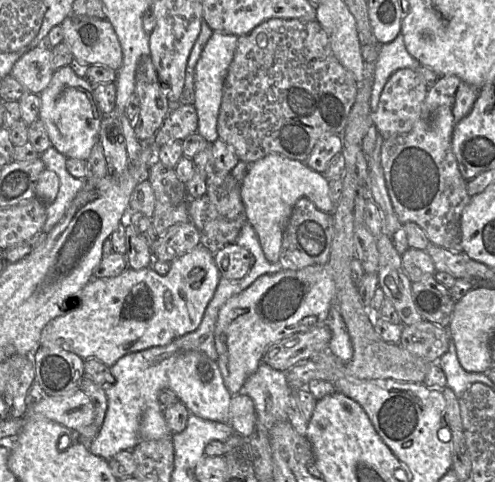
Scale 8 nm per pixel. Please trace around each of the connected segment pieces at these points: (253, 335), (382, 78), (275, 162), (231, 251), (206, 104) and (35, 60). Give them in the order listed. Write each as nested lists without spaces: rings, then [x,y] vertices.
[[[326,264],[307,266],[299,270],[282,269],[274,274],[264,274],[244,291],[228,299],[219,310],[214,330],[215,348],[218,353],[216,362],[228,391],[233,396],[242,392],[246,380],[256,372],[270,345],[291,334],[325,325],[334,298],[335,284]]]
[[[401,33],[390,43],[381,45],[370,98],[371,113],[378,108],[383,88],[395,71],[403,68],[418,69],[420,65],[420,62],[407,51]]]
[[[272,153],[253,163],[241,182],[241,198],[247,221],[254,228],[266,259],[279,261],[284,230],[297,200],[306,197],[321,211],[334,213],[336,205],[330,197],[329,180],[322,174],[300,162]]]
[[[232,243],[214,254],[220,275],[228,280],[243,278],[254,264],[254,256],[246,248]]]
[[[216,31],[213,32],[195,67],[193,105],[198,115],[197,133],[199,133],[208,143],[214,143],[219,138],[217,122],[222,102],[223,87],[228,69],[234,58],[237,43],[238,37],[234,35]]]
[[[46,44],[31,48],[14,64],[10,75],[22,84],[28,92],[39,95],[49,85],[55,73],[51,65],[51,49]]]

